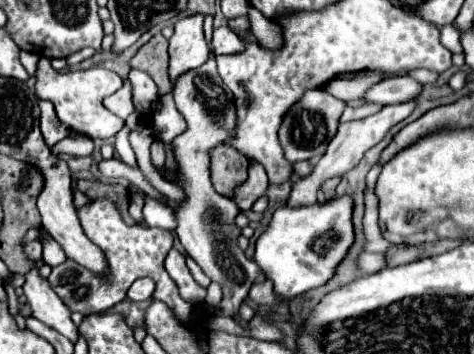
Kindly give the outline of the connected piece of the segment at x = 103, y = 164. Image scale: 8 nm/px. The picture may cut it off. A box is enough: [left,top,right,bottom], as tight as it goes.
[98,159,160,199]

